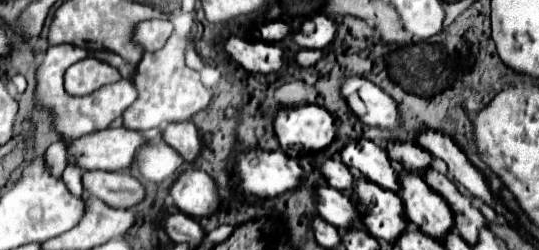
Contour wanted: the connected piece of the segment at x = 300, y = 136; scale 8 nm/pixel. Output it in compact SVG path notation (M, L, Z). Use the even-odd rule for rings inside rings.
M319 105L279 109L273 129L281 149L289 157L303 157L307 153L323 151L337 137L331 113Z

